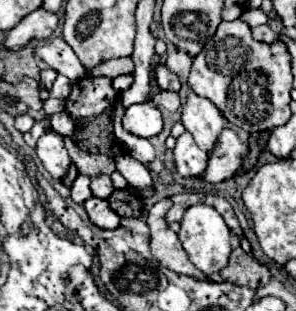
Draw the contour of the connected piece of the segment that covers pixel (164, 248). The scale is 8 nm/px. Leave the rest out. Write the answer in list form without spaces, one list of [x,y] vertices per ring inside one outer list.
[[[163,198],[147,214],[147,226],[151,230],[151,254],[159,264],[163,264],[165,268],[169,268],[173,272],[179,272],[179,274],[185,274],[191,278],[199,278],[199,280],[209,280],[189,260],[179,236],[173,230],[169,230],[169,226],[163,220],[163,216],[171,208],[171,204],[173,204],[171,198]]]

